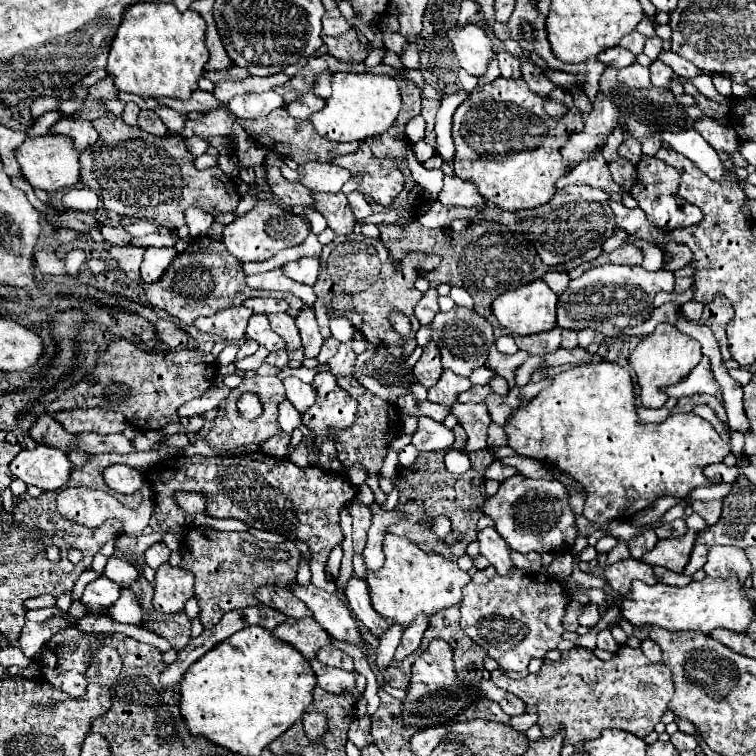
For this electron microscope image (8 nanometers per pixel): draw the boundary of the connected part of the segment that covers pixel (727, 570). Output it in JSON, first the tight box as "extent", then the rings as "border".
{"extent":[704,546,752,584],"border":[[[714,546],[708,554],[708,562],[704,564],[704,572],[710,578],[722,578],[722,576],[726,578],[730,574],[736,574],[738,582],[744,584],[752,572],[752,566],[742,548]]]}

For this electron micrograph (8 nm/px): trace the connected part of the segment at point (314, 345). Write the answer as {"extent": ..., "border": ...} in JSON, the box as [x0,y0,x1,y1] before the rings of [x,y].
{"extent":[296,308,324,358],"border":[[[302,308],[300,314],[296,316],[296,326],[298,326],[300,336],[302,336],[302,346],[306,350],[306,358],[316,358],[324,338],[320,334],[318,324],[316,324],[314,308]]]}

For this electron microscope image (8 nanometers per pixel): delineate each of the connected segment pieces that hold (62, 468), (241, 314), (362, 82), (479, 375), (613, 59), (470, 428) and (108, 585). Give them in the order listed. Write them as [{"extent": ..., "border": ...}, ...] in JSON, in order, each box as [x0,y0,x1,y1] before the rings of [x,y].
[{"extent":[10,444,72,490],"border":[[[38,444],[34,450],[22,450],[12,462],[10,470],[26,484],[42,490],[58,490],[70,478],[72,462],[66,452]]]},{"extent":[192,306,252,342],"border":[[[232,306],[226,310],[220,310],[218,314],[210,318],[196,318],[192,326],[196,326],[200,332],[214,334],[228,342],[238,342],[244,338],[248,318],[252,316],[252,310],[246,306]]]},{"extent":[310,72,402,142],"border":[[[334,72],[332,76],[332,98],[326,100],[324,110],[316,112],[310,120],[316,132],[334,142],[354,142],[368,136],[386,132],[402,106],[398,82],[388,74],[356,74],[356,72]]]},{"extent":[470,366,496,384],"border":[[[482,366],[482,368],[478,368],[478,370],[474,370],[472,374],[470,374],[470,382],[472,384],[488,384],[490,382],[490,378],[494,378],[496,374],[492,372],[492,370],[488,370],[486,366]]]},{"extent":[598,46,636,68],"border":[[[614,46],[610,50],[604,50],[602,54],[598,54],[598,60],[602,60],[606,66],[614,66],[614,68],[624,68],[624,66],[630,66],[636,56],[630,54],[630,50],[624,50],[620,46]]]},{"extent":[450,404,490,452],"border":[[[456,404],[450,408],[450,414],[458,418],[458,422],[464,426],[468,440],[464,452],[478,452],[486,444],[486,430],[490,426],[490,416],[486,412],[484,404]]]},{"extent":[82,574,120,614],"border":[[[102,574],[84,588],[82,602],[88,606],[88,614],[108,614],[108,608],[118,600],[118,596],[120,586]]]}]

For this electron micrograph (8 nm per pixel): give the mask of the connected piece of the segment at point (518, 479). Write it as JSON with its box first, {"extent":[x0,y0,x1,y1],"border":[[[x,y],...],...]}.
{"extent":[480,474,578,552],"border":[[[516,474],[500,484],[494,496],[482,502],[480,512],[494,520],[496,532],[508,542],[514,552],[570,552],[578,536],[574,512],[568,506],[568,492],[558,480],[532,480]]]}

